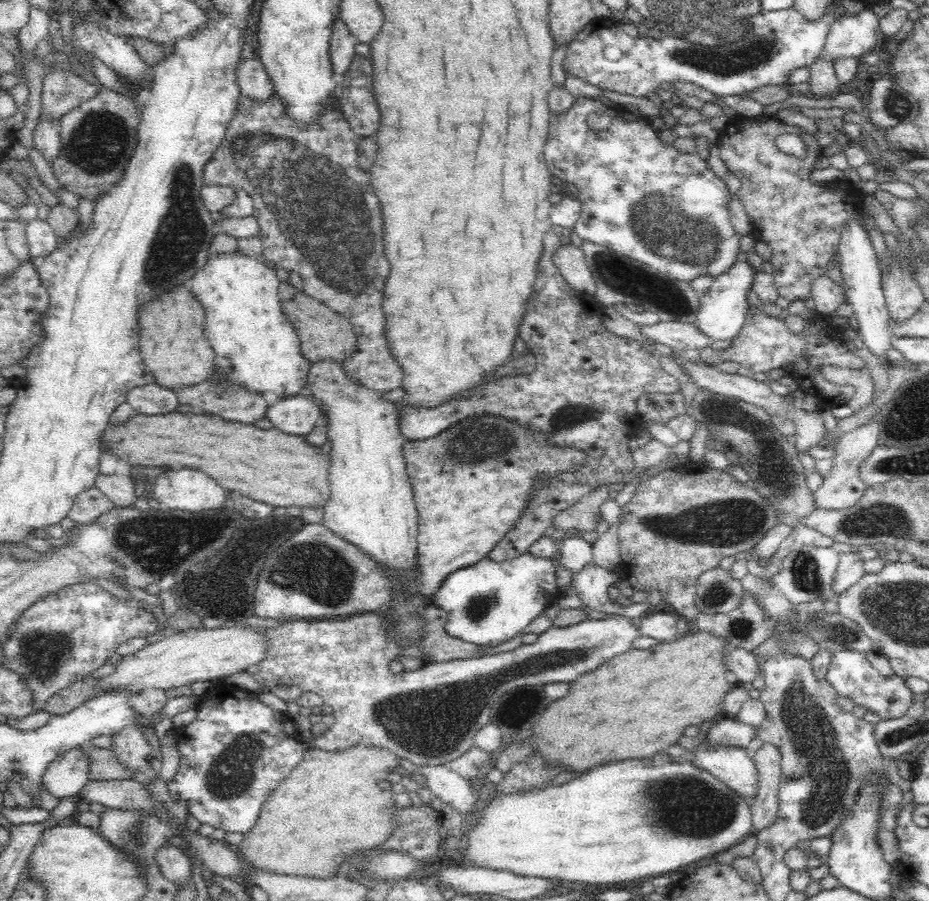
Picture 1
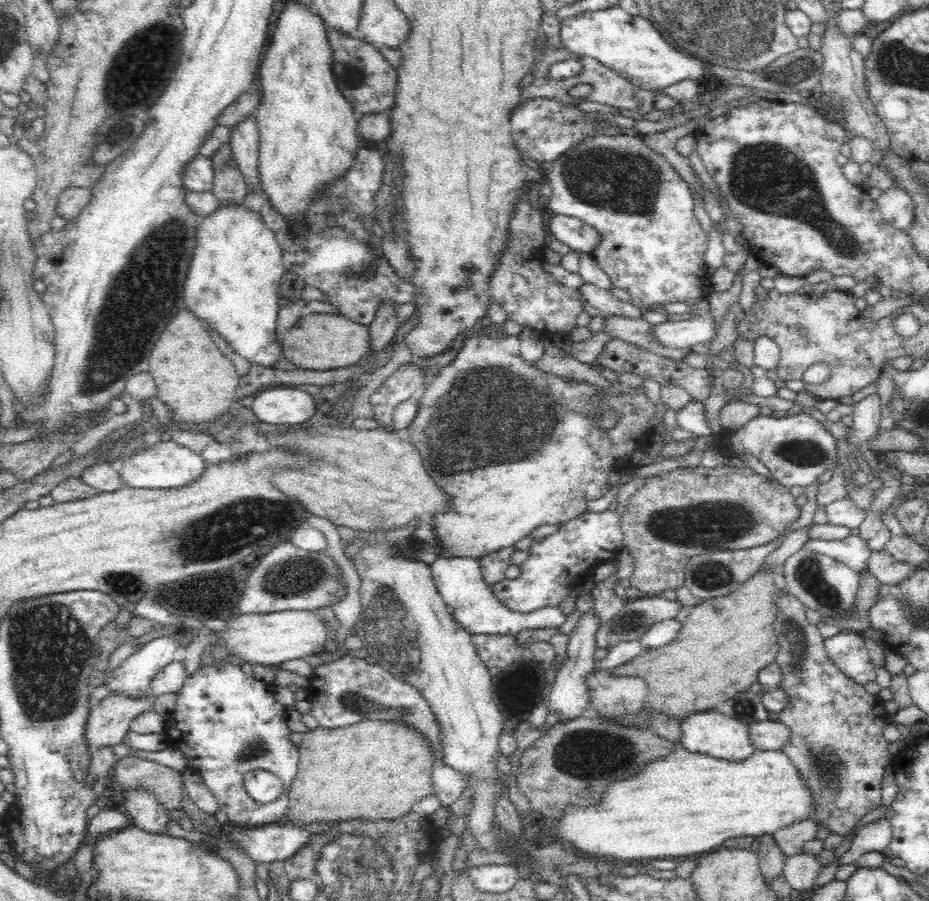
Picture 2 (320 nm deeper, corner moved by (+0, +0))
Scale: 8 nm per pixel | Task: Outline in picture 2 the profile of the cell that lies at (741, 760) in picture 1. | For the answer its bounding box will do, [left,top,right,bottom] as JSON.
[678,709,755,760]

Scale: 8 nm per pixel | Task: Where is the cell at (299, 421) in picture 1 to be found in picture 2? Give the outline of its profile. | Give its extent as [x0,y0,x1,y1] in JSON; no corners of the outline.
[251,386,314,428]

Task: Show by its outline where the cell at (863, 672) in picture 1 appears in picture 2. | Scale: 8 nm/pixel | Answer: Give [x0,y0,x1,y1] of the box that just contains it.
[824,630,877,685]

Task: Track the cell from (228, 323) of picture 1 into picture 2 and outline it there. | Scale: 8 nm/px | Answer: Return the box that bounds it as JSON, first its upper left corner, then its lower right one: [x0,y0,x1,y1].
[184,202,286,366]

